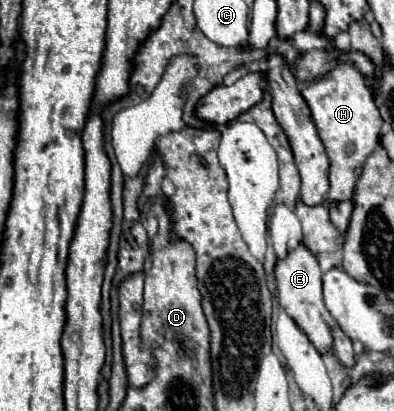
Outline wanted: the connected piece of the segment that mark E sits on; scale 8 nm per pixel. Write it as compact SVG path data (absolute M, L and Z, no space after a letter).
M299 244L293 252L289 252L289 256L285 260L279 260L275 266L275 278L277 278L277 288L279 288L279 304L281 308L295 320L295 324L299 324L299 328L303 328L303 332L307 334L307 338L311 340L311 344L315 346L315 350L319 354L327 354L333 352L333 336L331 332L335 330L337 322L333 320L333 316L327 312L325 304L323 304L323 272L319 268L317 258L303 246Z

